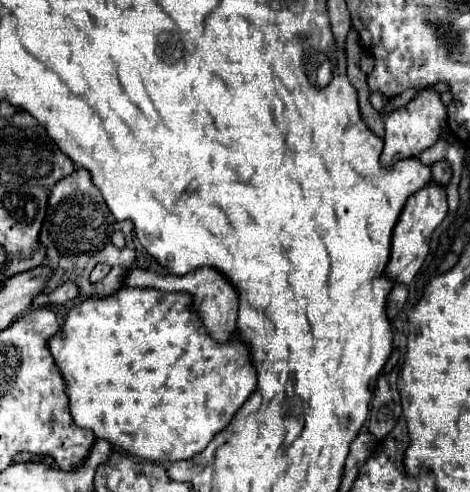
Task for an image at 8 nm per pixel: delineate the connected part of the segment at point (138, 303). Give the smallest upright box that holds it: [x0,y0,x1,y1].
[48,287,256,463]

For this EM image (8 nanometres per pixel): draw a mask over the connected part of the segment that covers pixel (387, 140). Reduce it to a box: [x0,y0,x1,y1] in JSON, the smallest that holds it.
[380,89,446,167]

